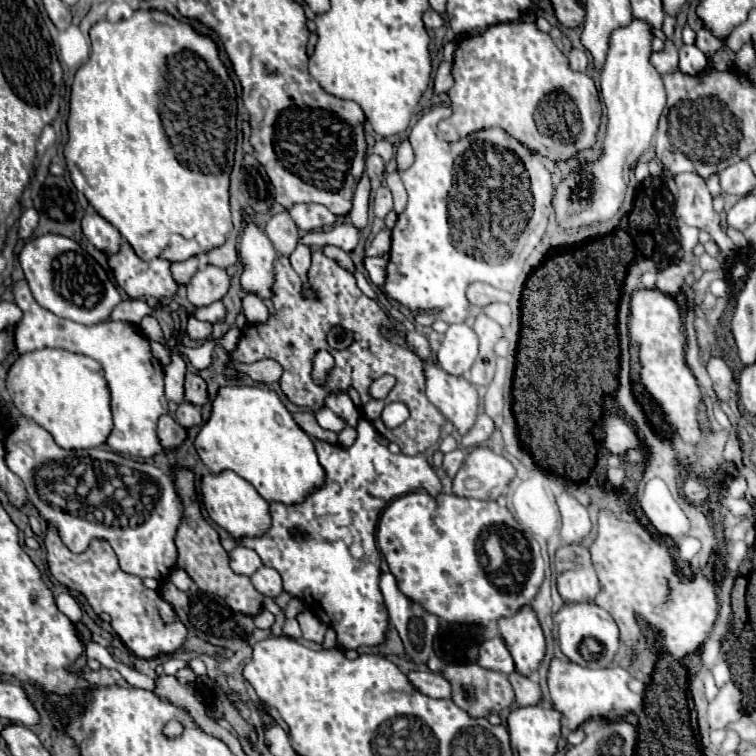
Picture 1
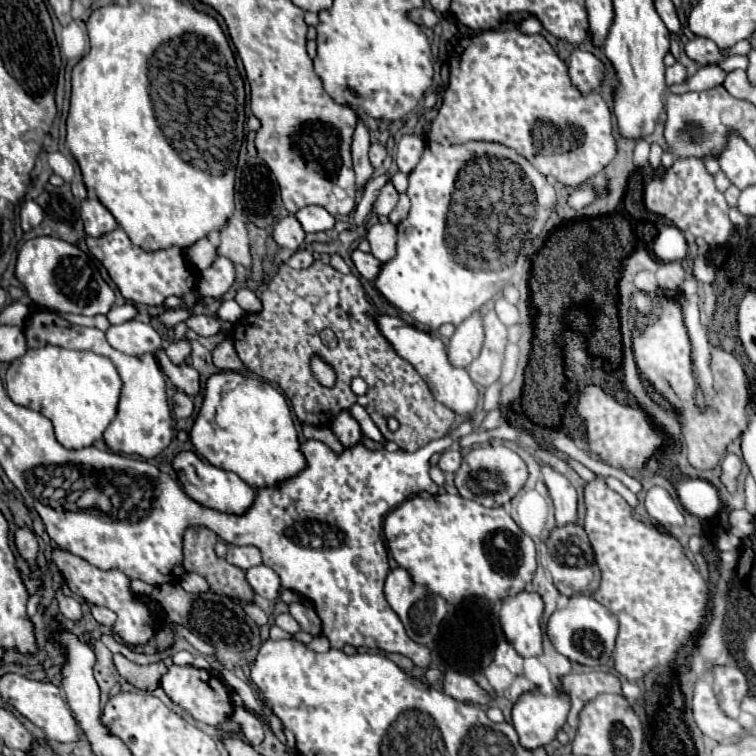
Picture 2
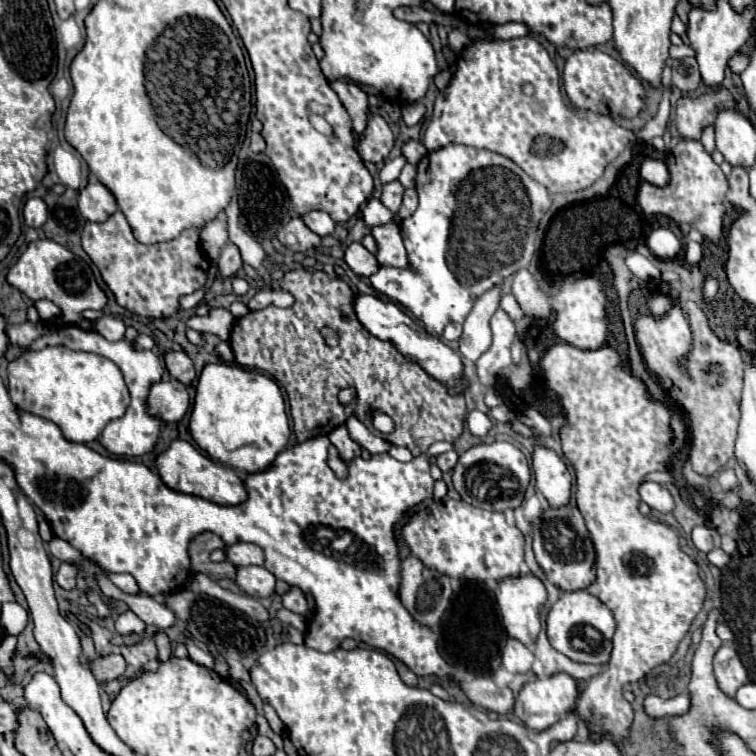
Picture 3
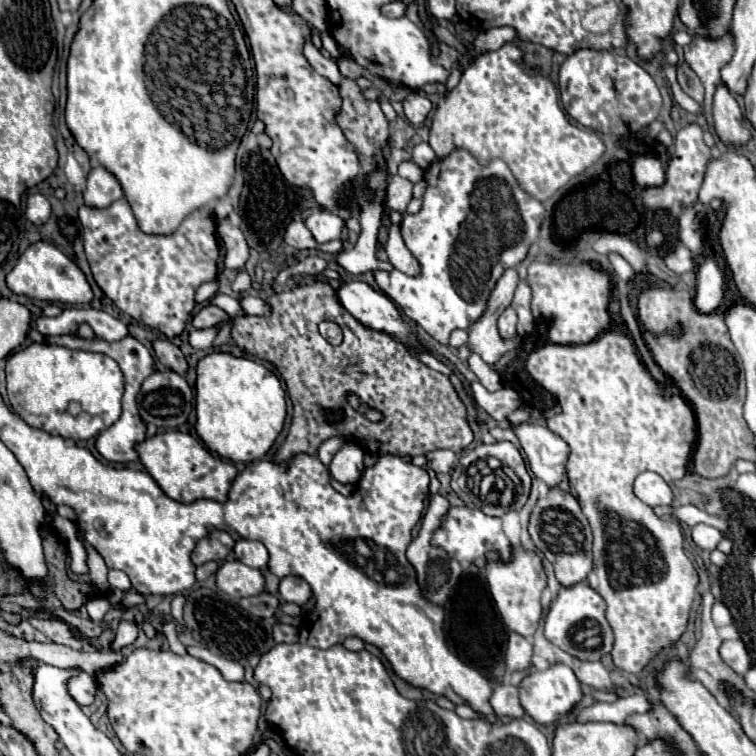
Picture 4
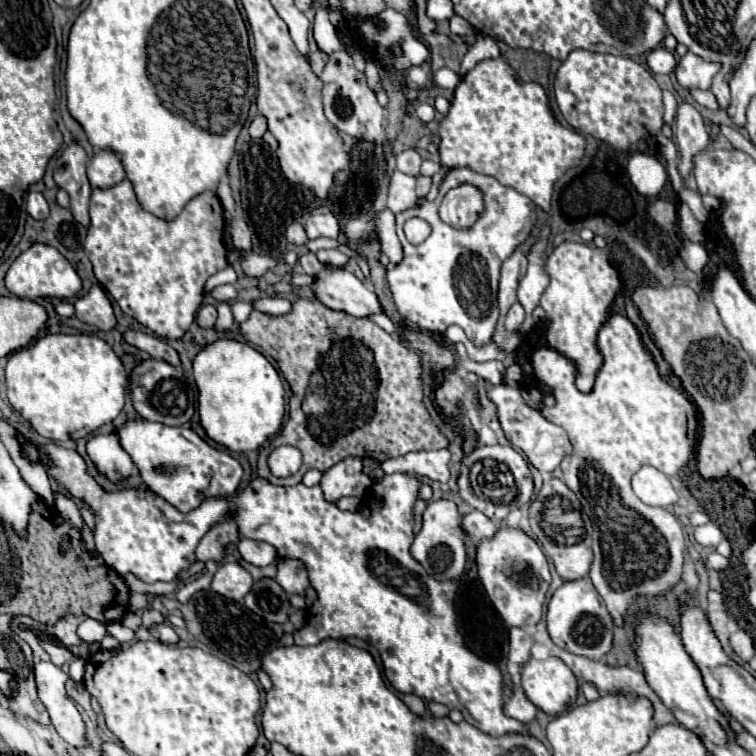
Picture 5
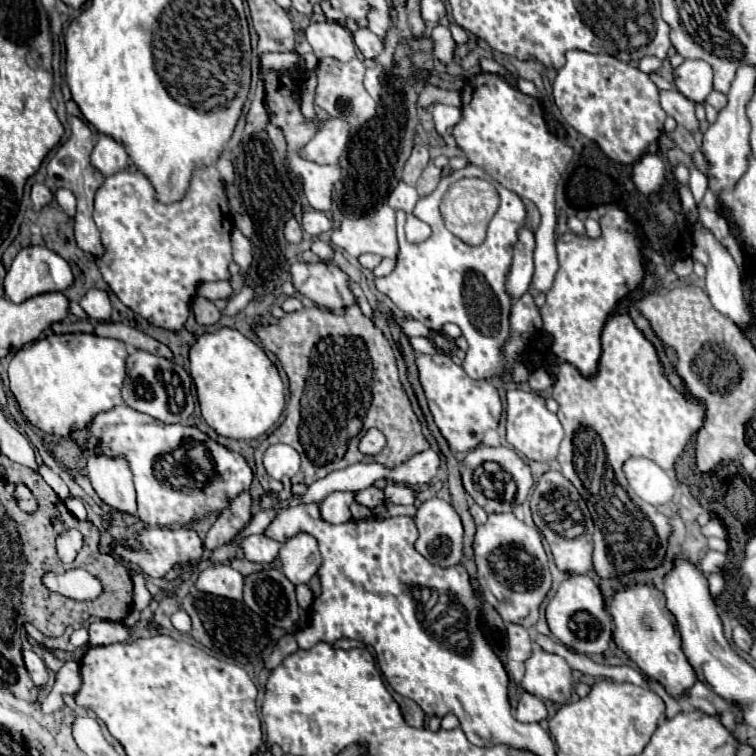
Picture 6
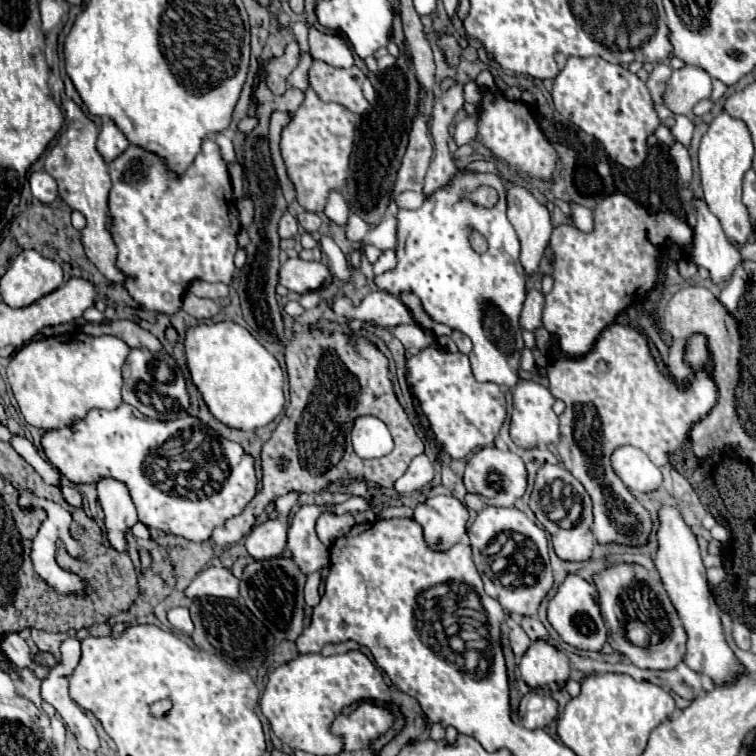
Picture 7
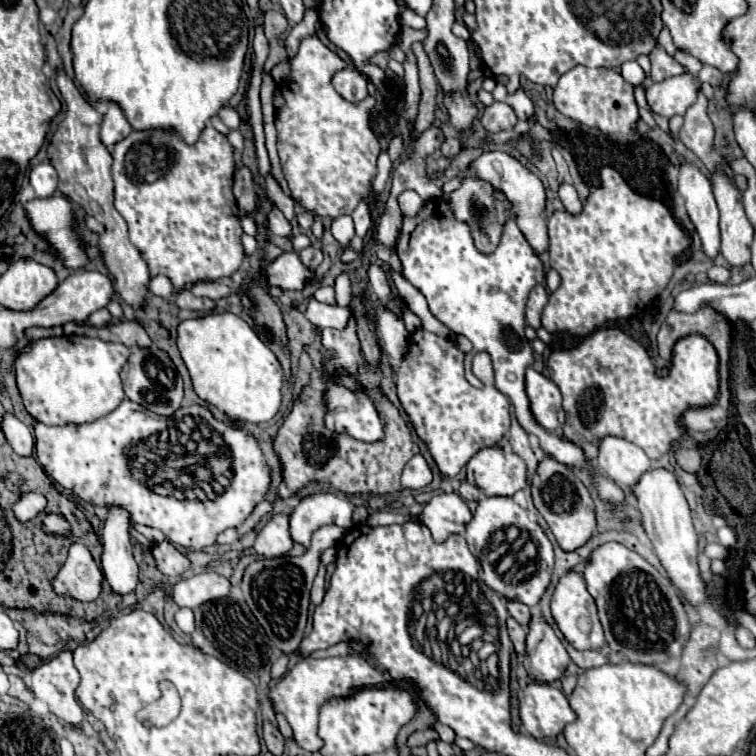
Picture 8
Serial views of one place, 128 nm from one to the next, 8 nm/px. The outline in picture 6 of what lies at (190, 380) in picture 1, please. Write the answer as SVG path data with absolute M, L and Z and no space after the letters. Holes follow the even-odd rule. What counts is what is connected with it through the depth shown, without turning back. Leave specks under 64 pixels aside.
M104 322L104 324L96 324L96 334L98 336L108 336L108 338L116 338L128 346L134 346L138 350L146 350L150 354L156 356L164 356L164 358L172 358L170 348L166 348L162 342L154 340L152 336L128 326L128 324L112 324L112 322Z

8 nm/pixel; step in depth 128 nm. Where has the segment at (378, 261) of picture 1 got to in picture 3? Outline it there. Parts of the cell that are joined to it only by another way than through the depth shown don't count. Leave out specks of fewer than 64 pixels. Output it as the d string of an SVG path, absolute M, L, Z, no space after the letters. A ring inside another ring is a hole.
M354 242L354 244L350 244L350 246L346 248L344 260L346 260L346 264L348 264L358 276L366 276L366 278L372 276L372 274L380 268L376 256L370 254L360 242Z

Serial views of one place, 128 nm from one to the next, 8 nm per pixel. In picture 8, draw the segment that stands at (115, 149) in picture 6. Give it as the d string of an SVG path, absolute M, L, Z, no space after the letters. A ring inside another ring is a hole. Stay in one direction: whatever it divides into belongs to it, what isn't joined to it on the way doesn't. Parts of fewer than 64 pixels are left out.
M108 104L106 114L102 118L102 130L100 130L102 142L110 148L116 142L124 140L130 132L132 132L132 128L130 128L130 124L126 124L126 118L122 116L122 110L118 108L118 104Z

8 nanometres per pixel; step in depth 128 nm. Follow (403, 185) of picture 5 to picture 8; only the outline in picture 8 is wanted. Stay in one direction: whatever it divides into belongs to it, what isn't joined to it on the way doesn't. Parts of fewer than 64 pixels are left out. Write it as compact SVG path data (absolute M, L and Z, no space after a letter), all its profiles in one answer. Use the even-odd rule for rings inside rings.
M406 190L398 196L398 204L404 216L416 216L418 210L424 206L424 200L414 190Z

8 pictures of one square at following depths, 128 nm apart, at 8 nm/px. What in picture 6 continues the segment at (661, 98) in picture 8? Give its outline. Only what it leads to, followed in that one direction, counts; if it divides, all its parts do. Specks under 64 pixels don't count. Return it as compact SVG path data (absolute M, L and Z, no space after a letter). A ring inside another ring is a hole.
M684 60L674 70L674 84L692 102L704 102L712 92L712 68L704 60Z

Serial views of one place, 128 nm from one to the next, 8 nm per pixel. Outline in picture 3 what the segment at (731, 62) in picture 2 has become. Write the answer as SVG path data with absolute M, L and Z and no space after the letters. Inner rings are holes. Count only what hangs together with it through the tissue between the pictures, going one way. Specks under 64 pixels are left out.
M738 52L738 54L734 54L734 56L729 59L728 68L730 68L732 73L740 75L749 65L750 59L748 54Z

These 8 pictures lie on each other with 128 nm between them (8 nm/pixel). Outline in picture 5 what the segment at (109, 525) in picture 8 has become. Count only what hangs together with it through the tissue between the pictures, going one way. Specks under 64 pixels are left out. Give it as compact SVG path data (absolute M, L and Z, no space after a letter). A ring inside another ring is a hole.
M116 430L110 434L92 436L88 440L86 450L88 450L90 460L98 468L98 472L106 474L112 482L116 482L120 478L128 478L132 474L134 462L120 446L120 438L118 438Z

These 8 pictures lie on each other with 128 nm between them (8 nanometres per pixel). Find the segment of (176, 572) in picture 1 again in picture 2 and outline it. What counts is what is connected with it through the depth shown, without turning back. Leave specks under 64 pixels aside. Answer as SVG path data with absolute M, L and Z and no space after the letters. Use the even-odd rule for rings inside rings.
M186 572L182 578L180 578L180 586L186 590L186 592L208 592L208 584L202 576L194 574L194 572Z

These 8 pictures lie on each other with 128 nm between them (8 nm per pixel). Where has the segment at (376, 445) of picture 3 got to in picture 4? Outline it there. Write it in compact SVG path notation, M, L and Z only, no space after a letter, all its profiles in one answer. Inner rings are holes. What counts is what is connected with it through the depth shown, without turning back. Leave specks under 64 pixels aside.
M334 437L330 438L330 440L326 440L320 448L318 448L318 458L322 460L322 464L330 464L332 462L332 456L344 446L344 444L347 444L351 442L350 440L347 440L342 437Z

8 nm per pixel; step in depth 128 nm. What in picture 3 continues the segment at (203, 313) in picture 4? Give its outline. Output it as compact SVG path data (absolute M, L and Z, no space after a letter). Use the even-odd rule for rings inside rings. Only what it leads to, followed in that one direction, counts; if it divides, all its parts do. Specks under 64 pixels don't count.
M212 308L206 316L192 316L186 322L186 326L190 326L196 332L202 332L202 334L206 334L206 332L216 334L220 340L228 340L232 322L234 322L234 316L226 308Z

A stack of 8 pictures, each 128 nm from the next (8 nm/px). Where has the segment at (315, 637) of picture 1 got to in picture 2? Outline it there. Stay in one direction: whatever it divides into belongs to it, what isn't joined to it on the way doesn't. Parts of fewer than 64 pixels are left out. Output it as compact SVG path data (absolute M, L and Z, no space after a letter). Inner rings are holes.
M290 604L290 614L296 618L302 632L308 632L312 636L322 634L322 620L314 612L314 608L308 608L304 604Z

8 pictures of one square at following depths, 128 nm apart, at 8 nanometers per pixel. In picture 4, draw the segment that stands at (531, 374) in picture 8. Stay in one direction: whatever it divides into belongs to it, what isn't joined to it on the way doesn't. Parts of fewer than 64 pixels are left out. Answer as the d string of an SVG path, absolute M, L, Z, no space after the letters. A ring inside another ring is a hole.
M478 380L468 382L476 402L498 422L506 422L506 416L520 406L520 398L512 388L500 388L498 392L488 392ZM534 422L514 426L514 432L526 452L534 476L546 482L548 488L556 488L566 474L568 444L546 426Z

